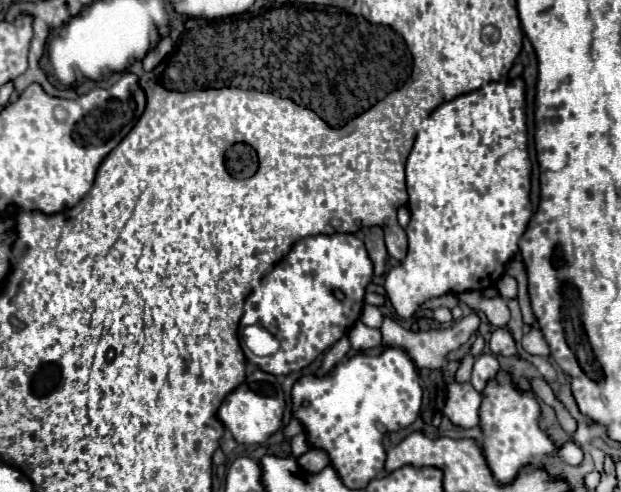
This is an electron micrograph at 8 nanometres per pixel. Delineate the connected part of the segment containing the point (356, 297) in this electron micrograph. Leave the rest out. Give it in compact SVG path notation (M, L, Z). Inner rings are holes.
M318 234L302 238L252 290L240 320L241 328L260 320L280 340L280 350L266 358L246 352L246 360L276 376L306 368L352 330L362 314L366 286L372 276L374 264L362 238L356 234ZM334 290L344 294L342 300L334 296Z

